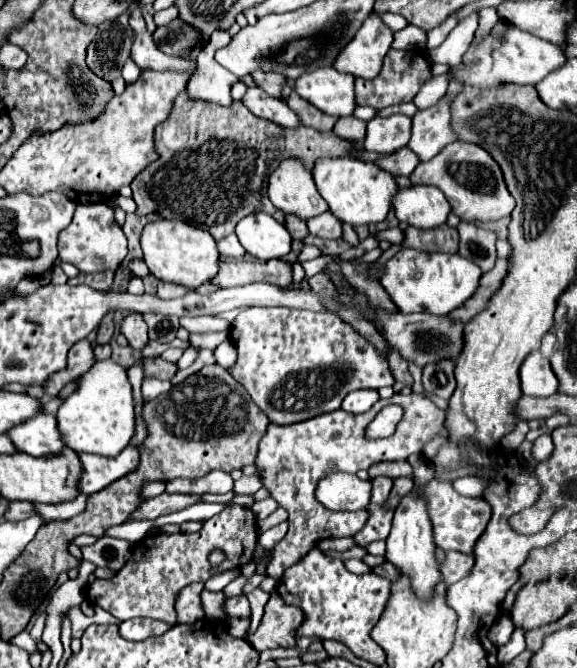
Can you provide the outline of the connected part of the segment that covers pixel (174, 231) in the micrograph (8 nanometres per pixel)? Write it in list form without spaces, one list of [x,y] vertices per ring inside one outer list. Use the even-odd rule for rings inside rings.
[[[157,219],[147,223],[141,233],[141,251],[143,261],[157,279],[185,285],[191,291],[195,291],[199,285],[207,283],[211,277],[217,275],[219,253],[215,239],[203,229],[191,227],[177,219]]]

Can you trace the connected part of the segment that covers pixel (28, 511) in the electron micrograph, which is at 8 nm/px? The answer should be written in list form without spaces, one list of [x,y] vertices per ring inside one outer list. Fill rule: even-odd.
[[[11,501],[5,511],[7,521],[19,521],[19,519],[25,519],[31,515],[37,515],[37,513],[33,511],[33,503],[29,503],[29,501]]]

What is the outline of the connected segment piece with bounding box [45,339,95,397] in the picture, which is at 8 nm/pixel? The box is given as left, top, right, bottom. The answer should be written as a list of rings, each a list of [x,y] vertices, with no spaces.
[[[81,339],[77,341],[71,351],[69,351],[69,357],[67,357],[67,367],[59,373],[55,373],[51,379],[49,379],[49,385],[45,385],[45,393],[49,397],[55,397],[67,383],[75,381],[77,377],[85,375],[95,363],[95,357],[93,357],[93,347],[87,339]]]

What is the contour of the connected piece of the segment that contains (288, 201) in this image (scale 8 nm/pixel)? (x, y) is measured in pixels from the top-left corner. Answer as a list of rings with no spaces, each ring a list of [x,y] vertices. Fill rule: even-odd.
[[[283,159],[269,177],[269,199],[283,213],[309,219],[327,211],[325,199],[319,195],[311,171],[297,159]]]

